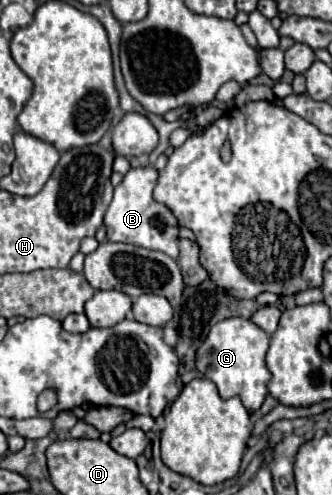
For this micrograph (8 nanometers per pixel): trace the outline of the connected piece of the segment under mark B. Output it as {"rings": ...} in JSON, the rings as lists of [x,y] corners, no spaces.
{"rings":[[[154,166],[130,168],[124,180],[114,188],[114,198],[104,214],[104,226],[110,242],[126,242],[142,246],[148,250],[160,250],[166,256],[178,260],[178,220],[170,208],[152,198],[152,190],[158,180],[158,170]]]}

